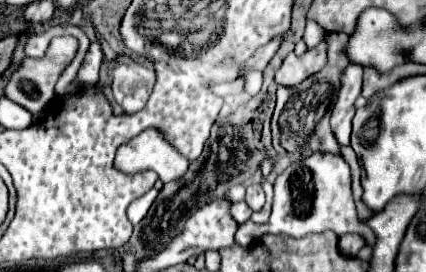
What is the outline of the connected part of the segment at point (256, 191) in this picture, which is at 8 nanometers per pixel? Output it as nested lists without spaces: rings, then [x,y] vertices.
[[[249,184],[247,186],[247,196],[245,196],[245,202],[253,208],[253,210],[261,210],[261,206],[265,204],[265,194],[263,194],[263,188],[259,184]]]

